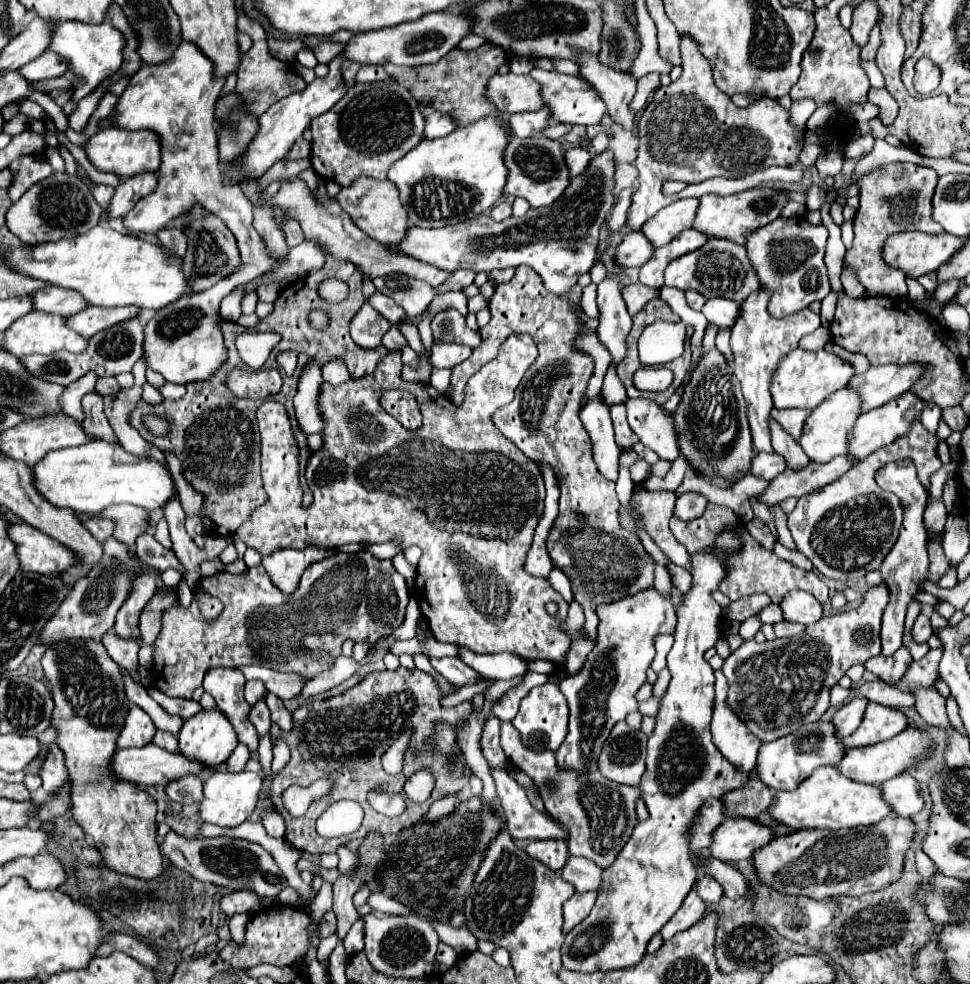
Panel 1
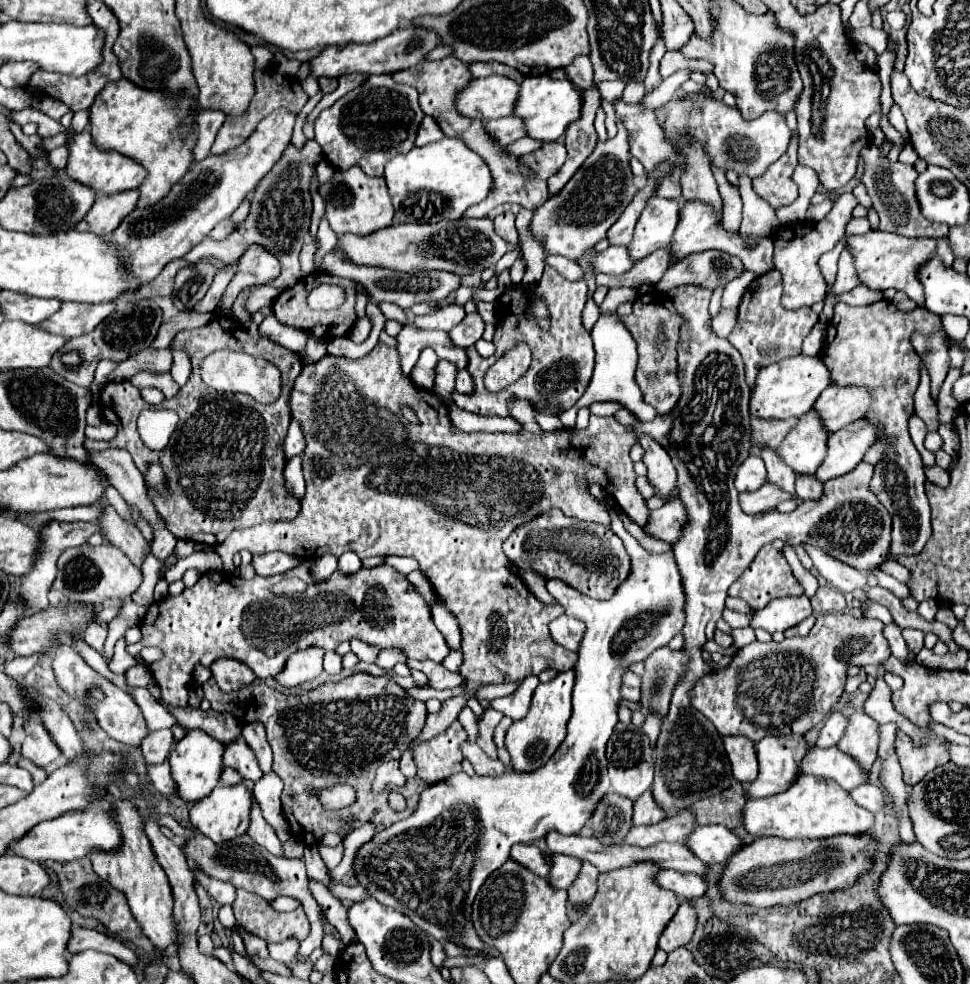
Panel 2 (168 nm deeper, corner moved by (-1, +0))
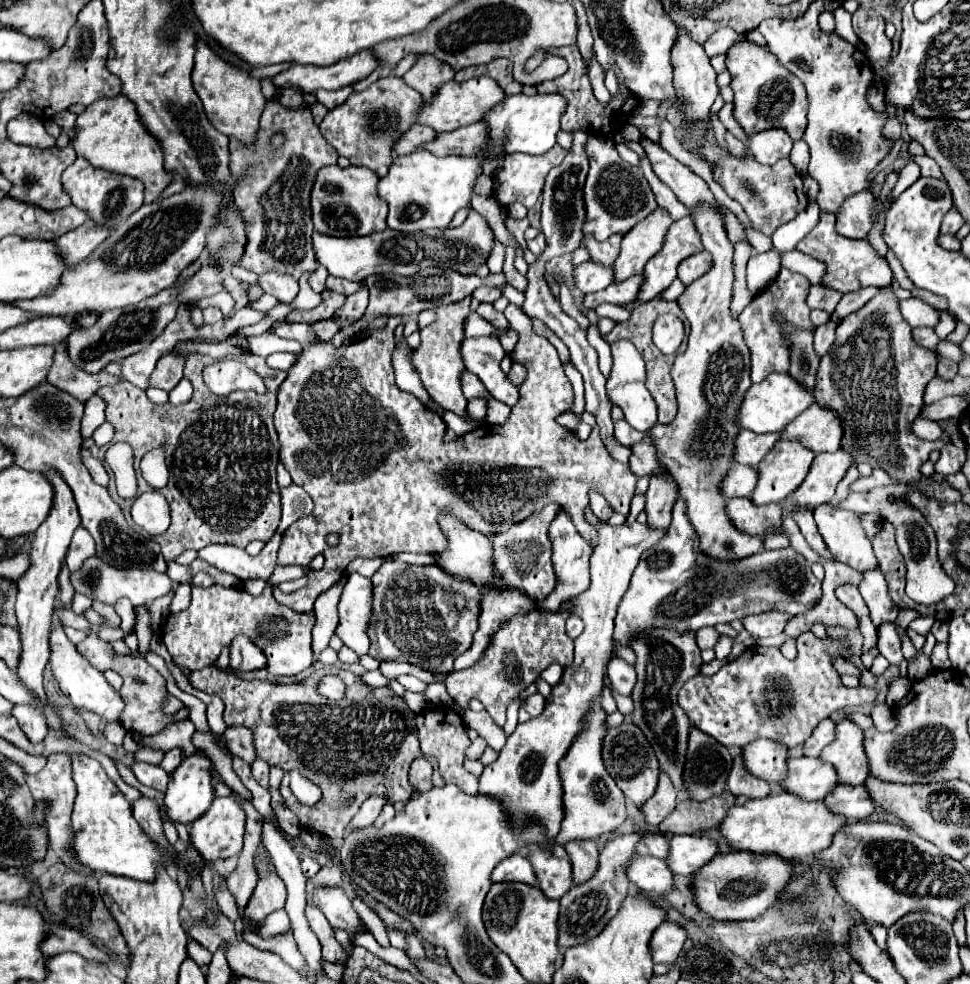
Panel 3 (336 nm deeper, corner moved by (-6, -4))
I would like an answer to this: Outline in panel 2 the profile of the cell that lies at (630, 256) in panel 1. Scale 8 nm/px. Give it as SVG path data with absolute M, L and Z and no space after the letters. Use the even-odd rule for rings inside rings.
M610 246L604 252L596 254L592 260L594 274L624 274L632 268L632 260L628 256L626 246Z

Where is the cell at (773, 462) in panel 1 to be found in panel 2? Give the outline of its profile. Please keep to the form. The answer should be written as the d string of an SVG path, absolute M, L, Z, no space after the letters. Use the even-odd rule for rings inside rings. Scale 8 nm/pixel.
M750 454L736 472L734 486L738 492L752 492L758 490L766 482L766 466L758 454Z

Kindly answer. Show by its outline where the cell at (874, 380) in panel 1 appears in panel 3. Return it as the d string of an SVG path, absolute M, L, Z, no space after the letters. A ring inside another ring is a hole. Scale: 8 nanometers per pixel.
M815 402L781 432L781 438L799 438L815 454L833 452L841 446L843 420L833 408Z

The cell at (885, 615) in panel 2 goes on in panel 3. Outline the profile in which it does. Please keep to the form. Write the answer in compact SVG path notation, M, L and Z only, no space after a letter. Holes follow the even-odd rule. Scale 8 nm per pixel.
M921 616L921 618L913 620L913 622L909 624L909 628L911 628L911 630L915 630L917 634L927 634L927 632L931 630L933 622L935 622L933 618L927 618L927 616Z

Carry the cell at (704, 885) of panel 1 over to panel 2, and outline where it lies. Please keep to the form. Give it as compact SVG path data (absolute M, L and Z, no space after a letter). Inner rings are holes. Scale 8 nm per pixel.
M660 870L656 874L656 884L674 892L678 898L700 898L706 892L706 884L700 876L676 870Z

